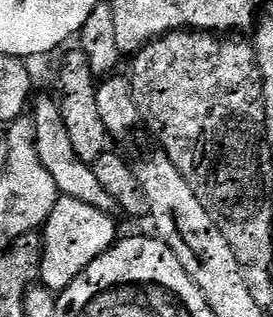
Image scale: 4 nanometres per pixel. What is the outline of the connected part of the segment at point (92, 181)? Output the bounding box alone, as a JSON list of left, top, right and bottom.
[31,95,118,212]

